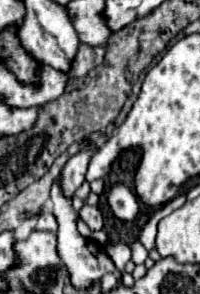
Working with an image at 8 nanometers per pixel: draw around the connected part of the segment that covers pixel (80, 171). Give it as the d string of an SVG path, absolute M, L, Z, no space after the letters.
M94 147L82 149L66 163L66 167L62 171L62 189L68 197L72 197L76 187L80 187L84 183L84 175L86 175L86 169L88 169L88 163L90 163L90 157L94 155L94 151L96 151Z

